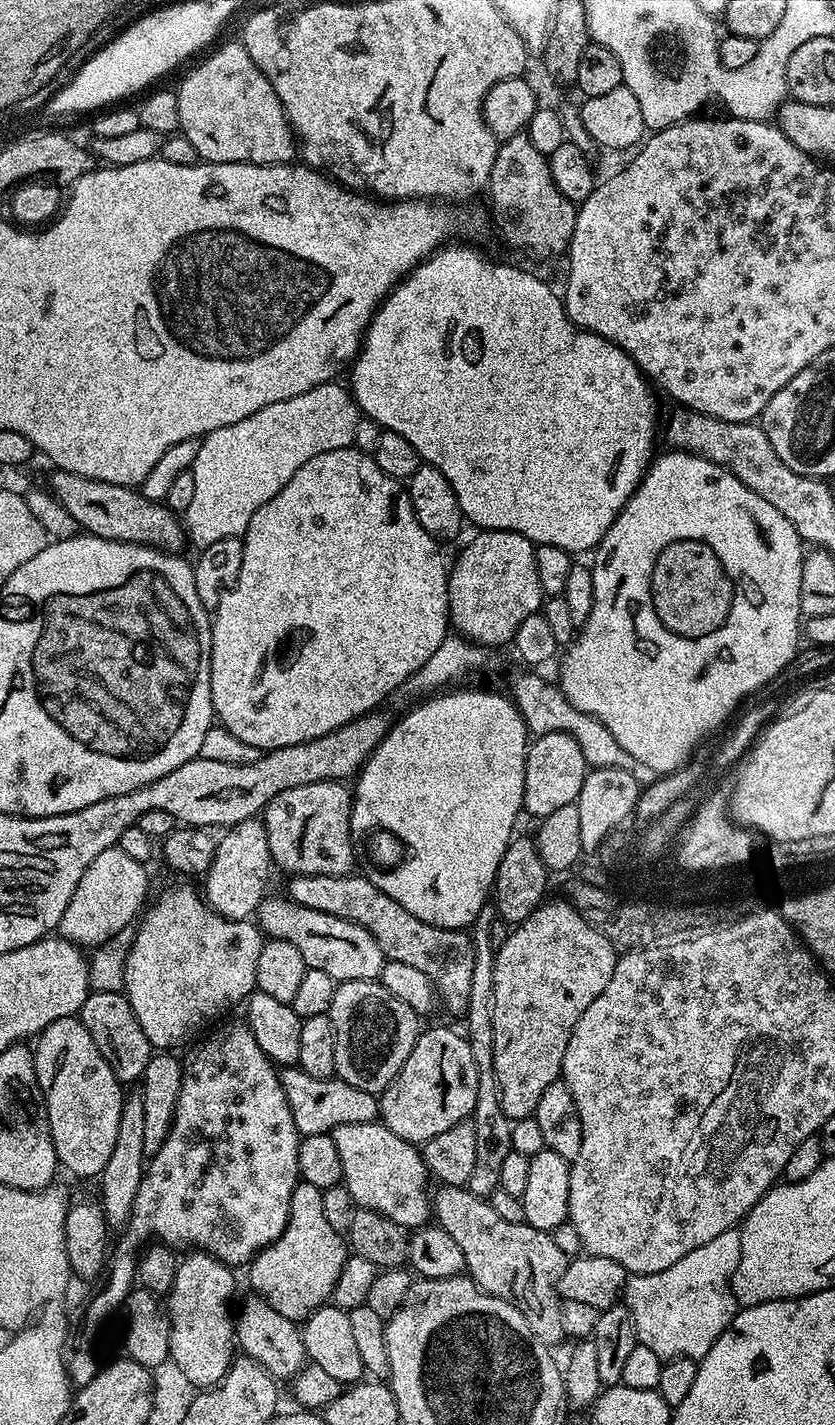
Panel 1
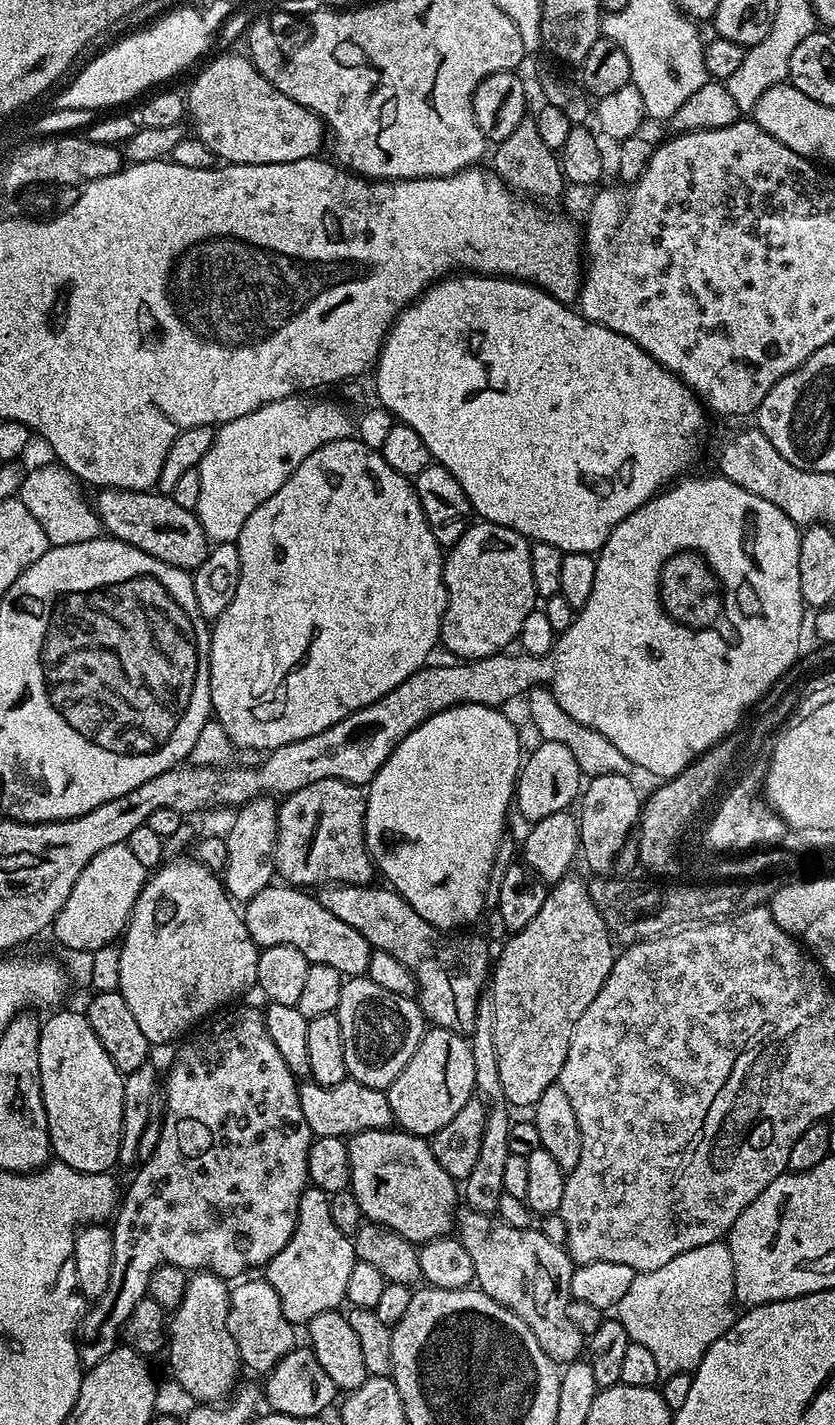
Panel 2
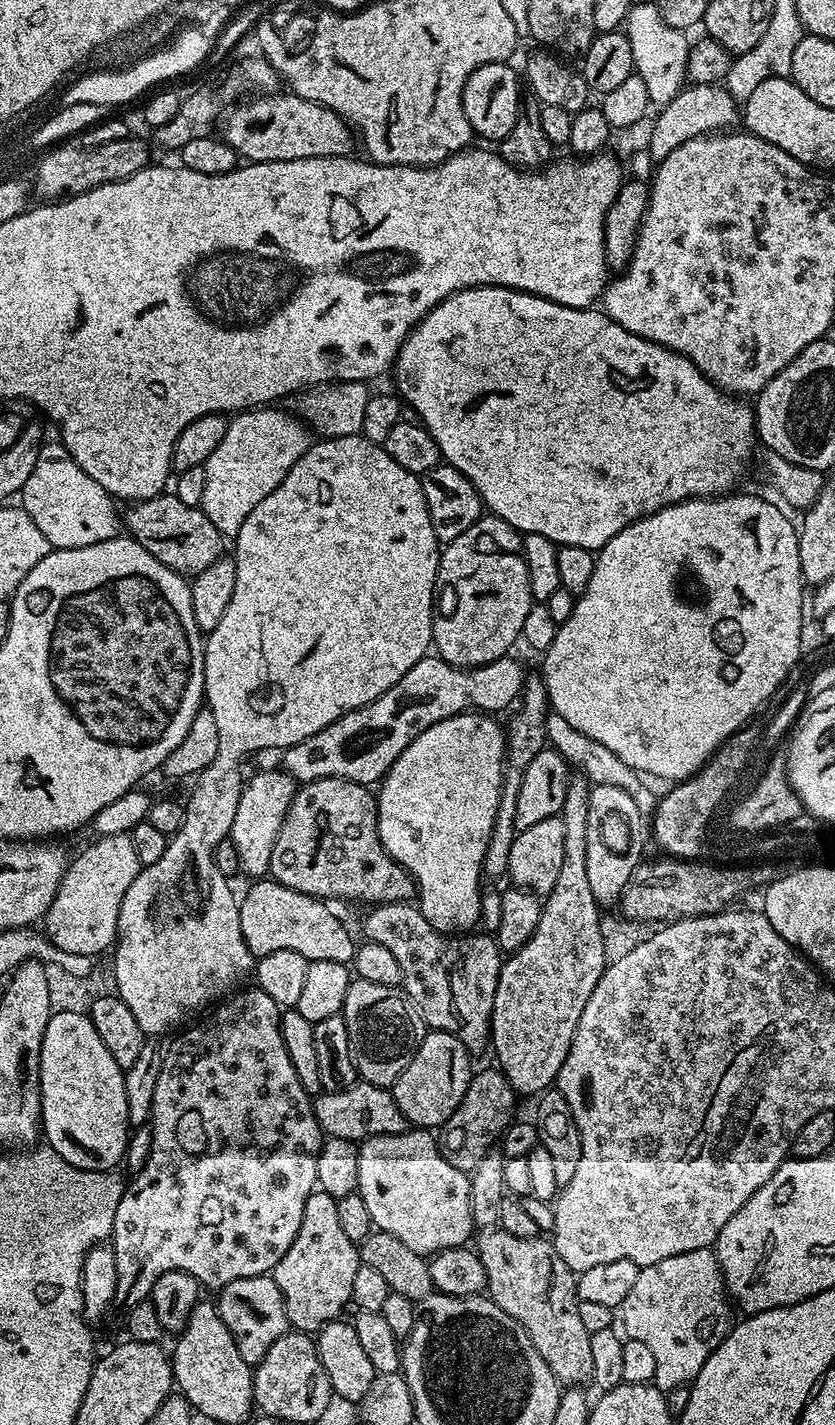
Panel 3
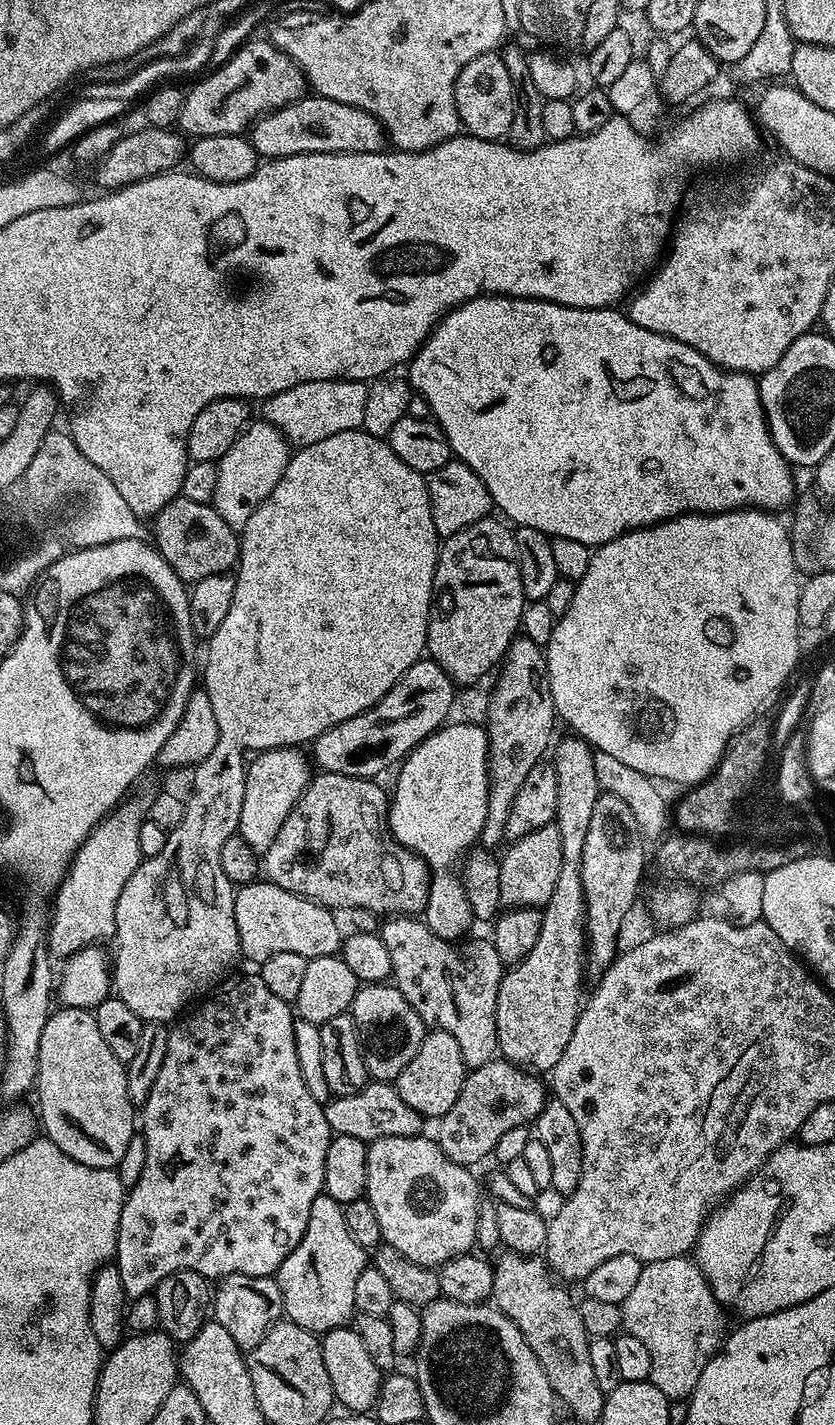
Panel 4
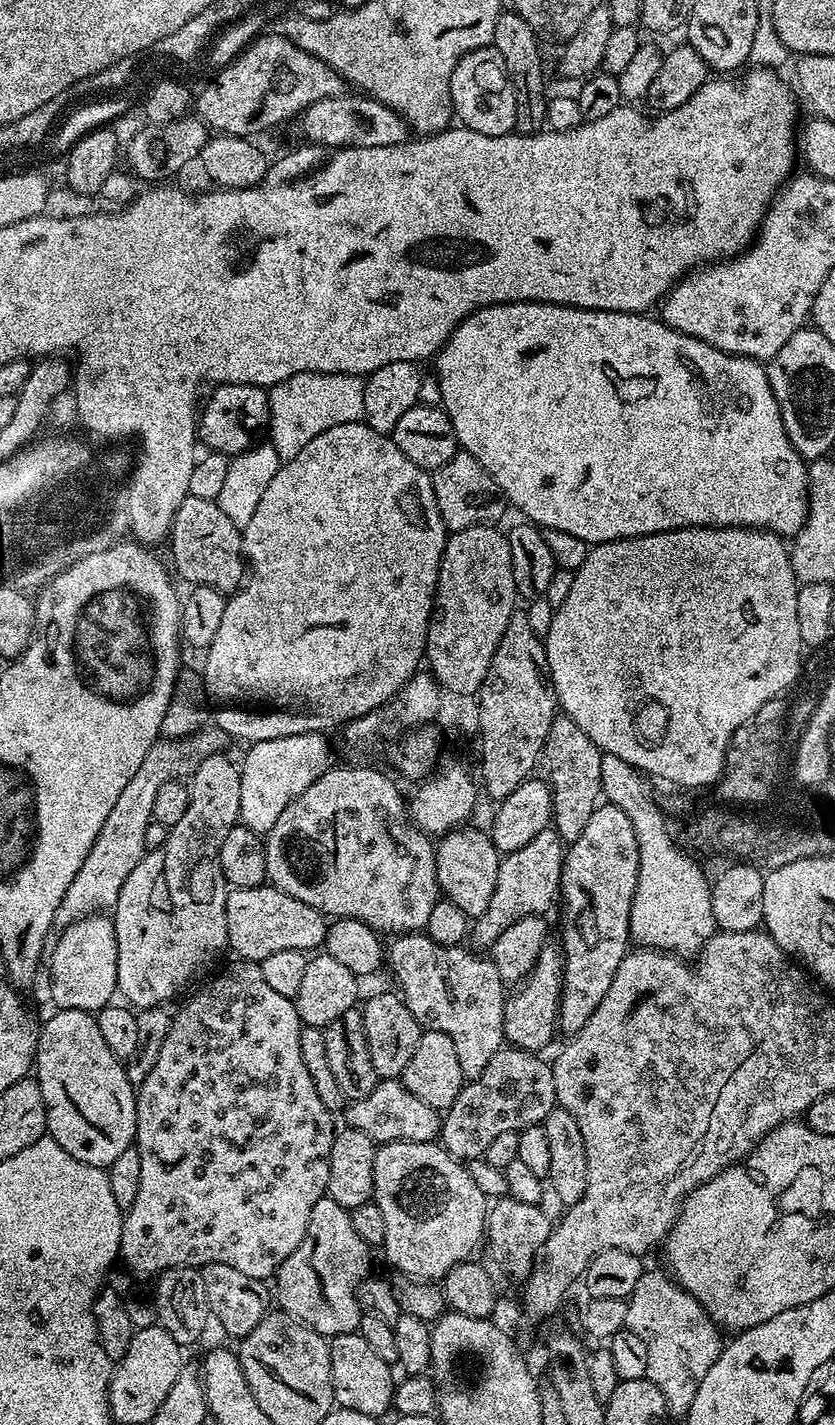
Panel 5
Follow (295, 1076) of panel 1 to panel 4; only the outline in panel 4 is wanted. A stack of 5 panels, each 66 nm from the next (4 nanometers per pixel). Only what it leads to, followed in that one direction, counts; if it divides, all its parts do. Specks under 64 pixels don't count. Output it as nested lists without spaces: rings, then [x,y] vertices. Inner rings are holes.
[[[369,1082],[362,1090],[358,1090],[358,1094],[329,1099],[324,1104],[324,1113],[326,1122],[330,1122],[335,1135],[358,1138],[365,1142],[378,1138],[419,1136],[425,1131],[425,1117],[420,1116],[414,1106],[408,1106],[402,1100],[402,1094],[398,1094],[396,1085],[392,1082]]]

